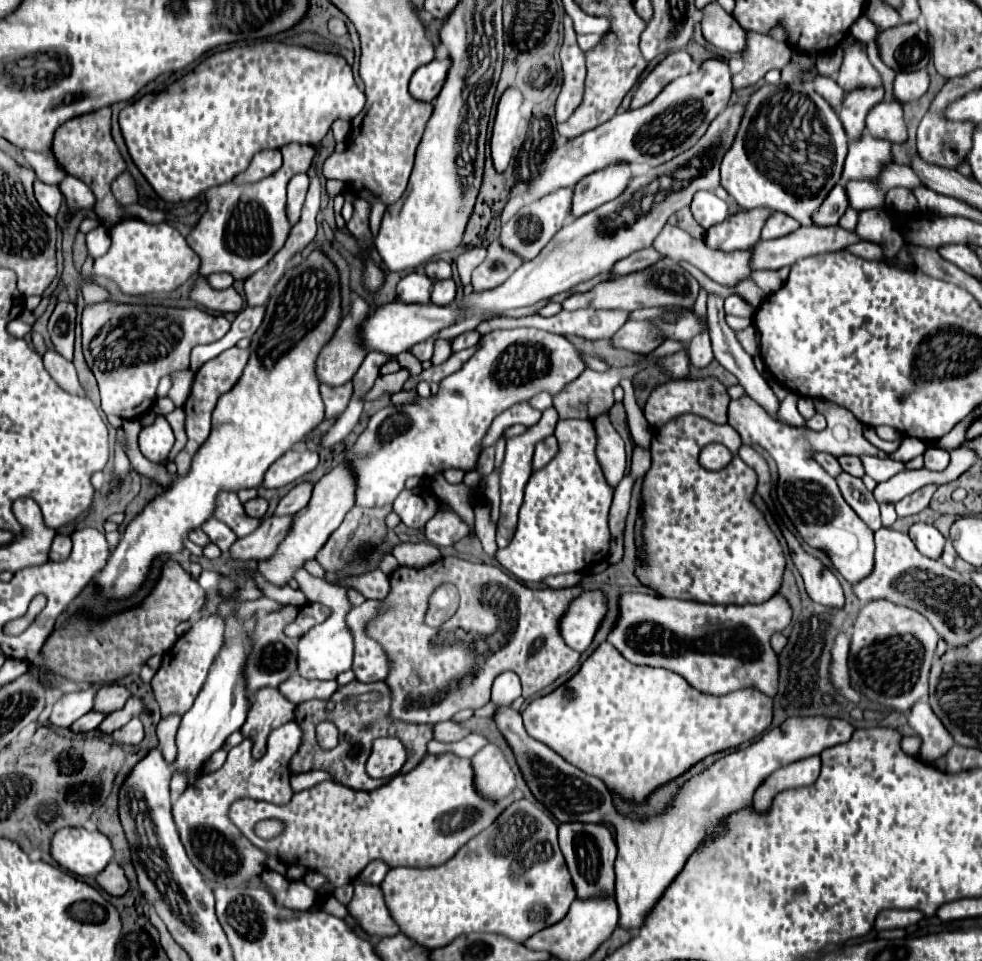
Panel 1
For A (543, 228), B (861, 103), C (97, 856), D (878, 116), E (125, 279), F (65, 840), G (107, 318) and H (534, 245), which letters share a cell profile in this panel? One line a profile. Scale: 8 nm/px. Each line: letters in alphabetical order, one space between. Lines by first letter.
A H
B
C F
D
E
G

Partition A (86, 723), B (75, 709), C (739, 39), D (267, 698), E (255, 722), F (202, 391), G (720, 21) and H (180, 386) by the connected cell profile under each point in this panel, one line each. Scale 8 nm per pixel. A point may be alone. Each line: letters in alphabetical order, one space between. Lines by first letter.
A
B
C G
D E
F
H

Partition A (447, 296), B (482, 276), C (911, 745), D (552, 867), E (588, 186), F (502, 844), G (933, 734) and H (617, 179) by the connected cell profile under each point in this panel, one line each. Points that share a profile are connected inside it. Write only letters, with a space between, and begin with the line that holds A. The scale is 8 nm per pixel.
A
B
C
D F
E H
G

